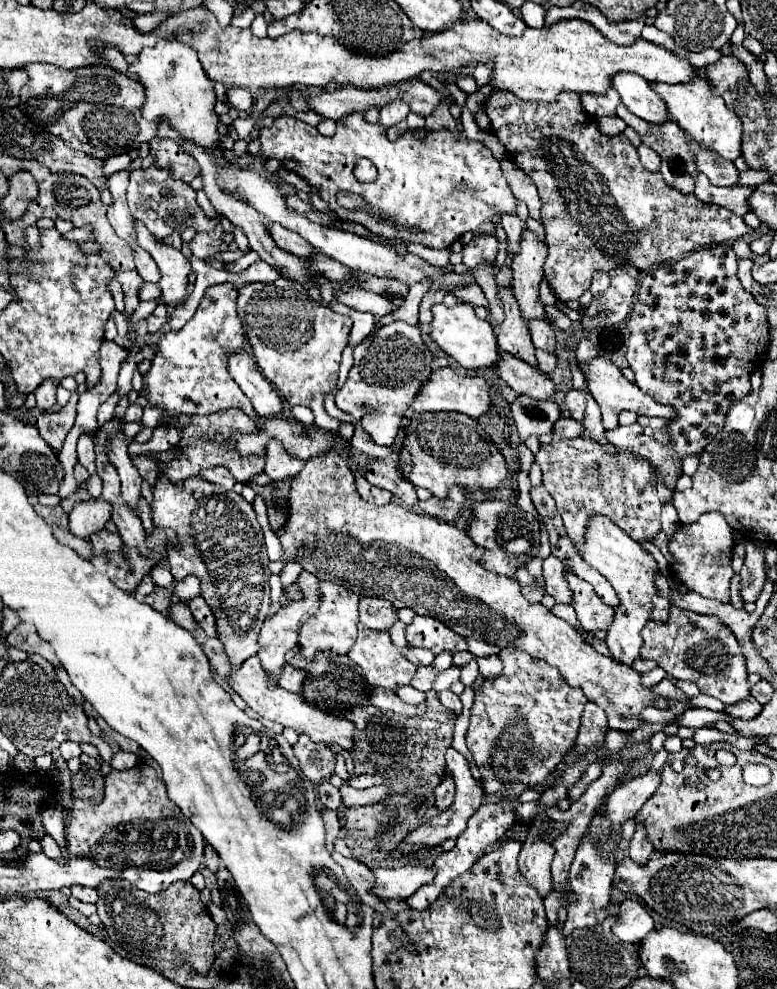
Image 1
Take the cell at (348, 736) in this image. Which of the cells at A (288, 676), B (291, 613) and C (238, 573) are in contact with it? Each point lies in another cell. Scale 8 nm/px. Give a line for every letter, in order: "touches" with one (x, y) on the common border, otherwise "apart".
A: touches (289, 690)
B: touches (265, 672)
C: touches (228, 658)

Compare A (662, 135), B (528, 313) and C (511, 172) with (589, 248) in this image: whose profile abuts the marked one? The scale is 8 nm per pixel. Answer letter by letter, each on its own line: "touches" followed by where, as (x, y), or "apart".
A: touches (673, 186)
B: touches (545, 260)
C: touches (531, 181)

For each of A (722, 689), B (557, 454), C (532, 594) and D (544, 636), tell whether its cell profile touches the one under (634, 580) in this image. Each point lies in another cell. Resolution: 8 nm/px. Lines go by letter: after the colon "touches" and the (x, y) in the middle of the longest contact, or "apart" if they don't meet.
A: touches (642, 638)
B: touches (612, 522)
C: apart
D: touches (619, 662)

